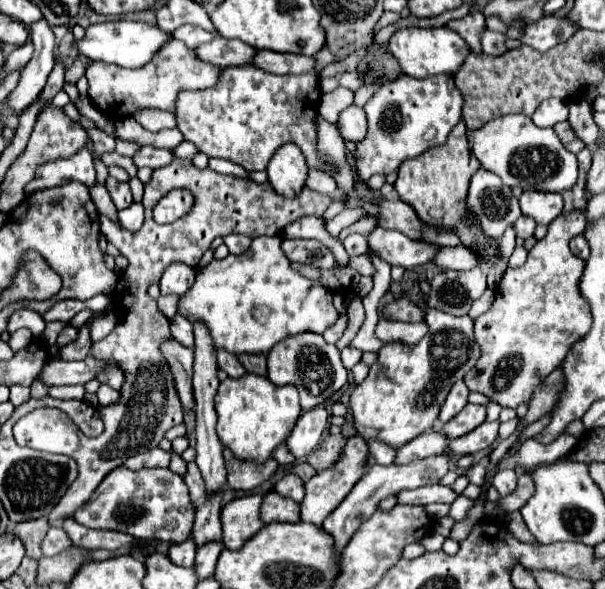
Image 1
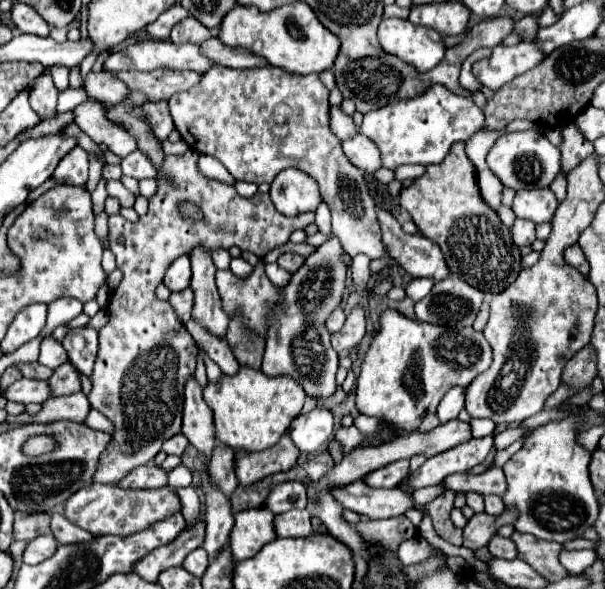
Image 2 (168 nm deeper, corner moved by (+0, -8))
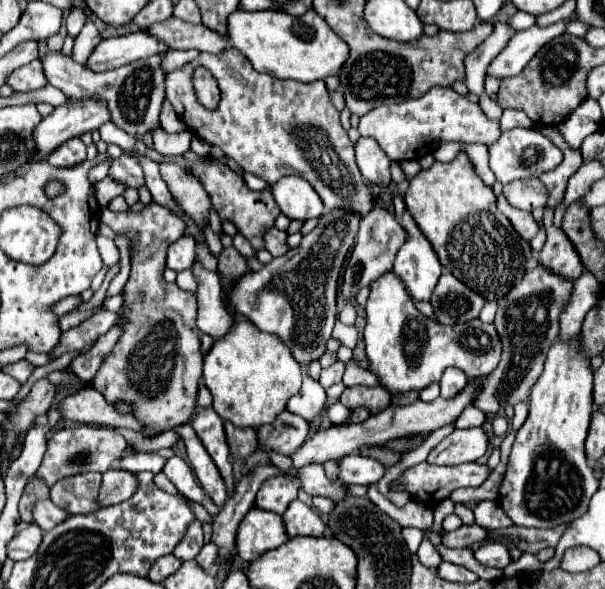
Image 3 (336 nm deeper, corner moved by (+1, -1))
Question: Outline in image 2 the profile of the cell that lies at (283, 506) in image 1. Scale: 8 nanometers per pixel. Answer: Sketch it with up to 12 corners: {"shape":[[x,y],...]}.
{"shape":[[307,510],[277,514],[273,520],[279,538],[311,534]]}

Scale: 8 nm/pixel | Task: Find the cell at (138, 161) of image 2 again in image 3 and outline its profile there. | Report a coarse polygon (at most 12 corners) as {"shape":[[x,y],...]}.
{"shape":[[130,155],[110,163],[116,183],[144,187],[142,167]]}

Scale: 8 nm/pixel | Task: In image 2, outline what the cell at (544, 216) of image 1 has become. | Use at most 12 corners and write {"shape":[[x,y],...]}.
{"shape":[[549,188],[519,190],[513,200],[517,218],[551,222],[559,200]]}

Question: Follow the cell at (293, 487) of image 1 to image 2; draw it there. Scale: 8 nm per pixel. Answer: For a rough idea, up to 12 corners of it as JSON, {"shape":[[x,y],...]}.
{"shape":[[299,482],[277,484],[267,498],[273,514],[305,508]]}

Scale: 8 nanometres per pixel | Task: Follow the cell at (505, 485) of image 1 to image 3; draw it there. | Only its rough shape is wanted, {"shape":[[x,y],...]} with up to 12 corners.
{"shape":[[418,463],[390,483],[430,507],[458,487],[480,487],[480,463]]}

